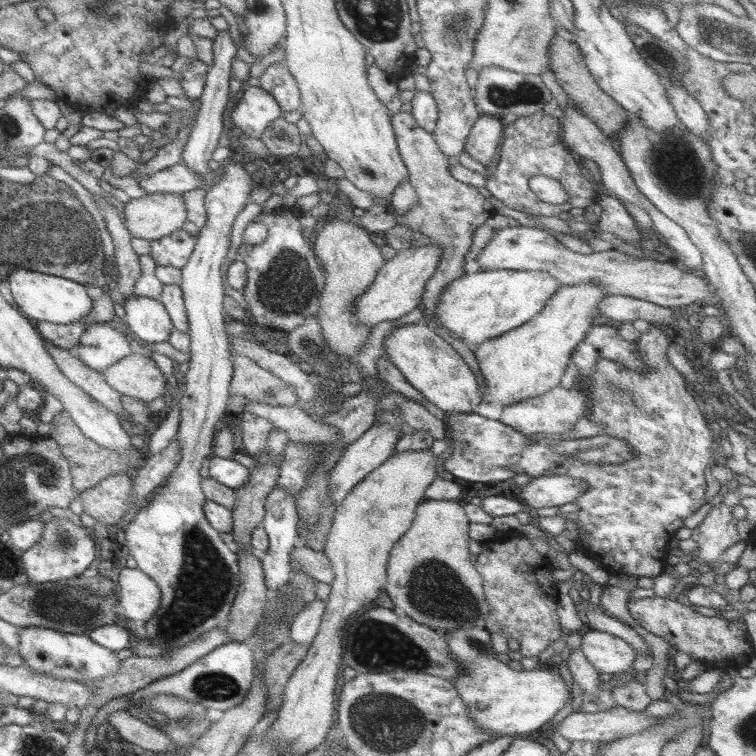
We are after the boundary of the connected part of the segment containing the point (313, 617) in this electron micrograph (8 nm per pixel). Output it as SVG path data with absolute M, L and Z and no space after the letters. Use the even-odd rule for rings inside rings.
M316 598L308 606L304 606L289 626L289 641L296 645L310 646L316 637L325 612L324 601Z

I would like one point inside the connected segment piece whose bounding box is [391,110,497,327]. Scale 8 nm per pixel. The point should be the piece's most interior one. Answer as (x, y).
(447, 212)

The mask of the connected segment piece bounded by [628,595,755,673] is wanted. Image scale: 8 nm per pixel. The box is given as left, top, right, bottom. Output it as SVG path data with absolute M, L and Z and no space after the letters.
M645 597L628 601L629 613L638 624L648 632L663 638L671 647L676 646L678 652L684 652L694 660L700 660L705 666L723 670L730 668L739 670L748 665L754 652L749 634L737 619L728 620L716 616L706 617L693 611L682 599Z

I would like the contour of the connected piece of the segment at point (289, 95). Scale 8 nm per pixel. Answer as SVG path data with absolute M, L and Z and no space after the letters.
M274 64L267 68L259 79L259 88L274 98L283 113L298 110L301 103L300 92L287 70Z

